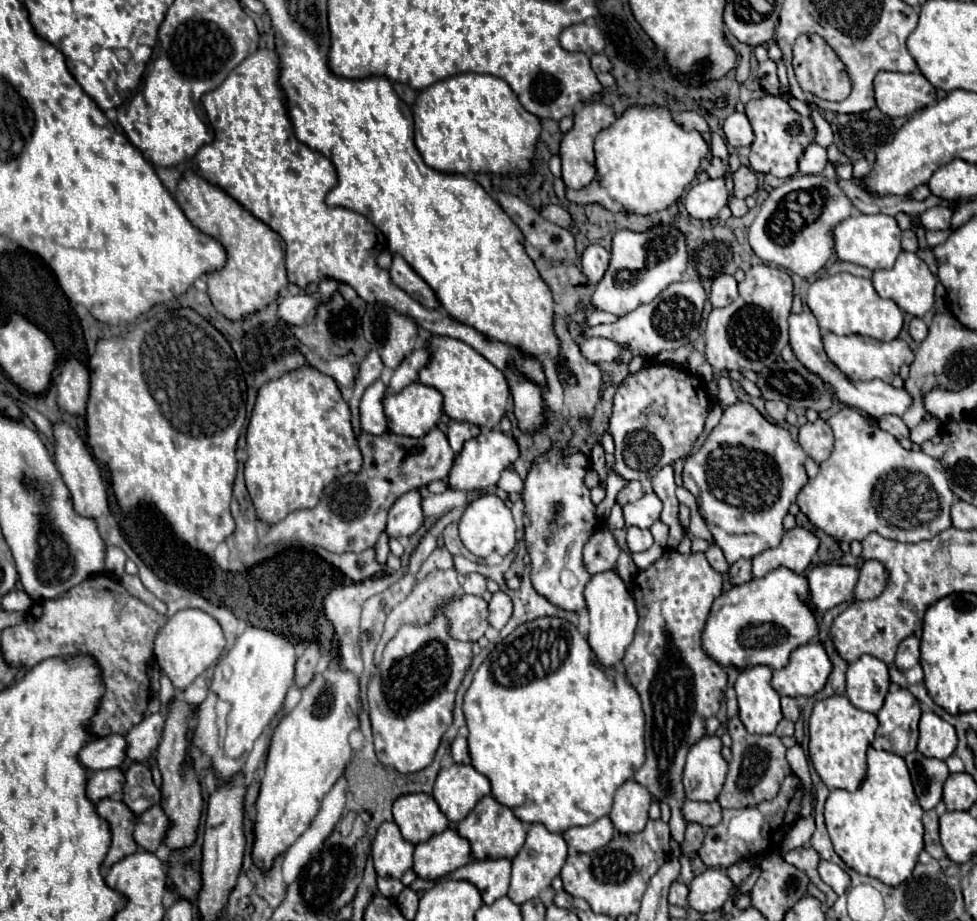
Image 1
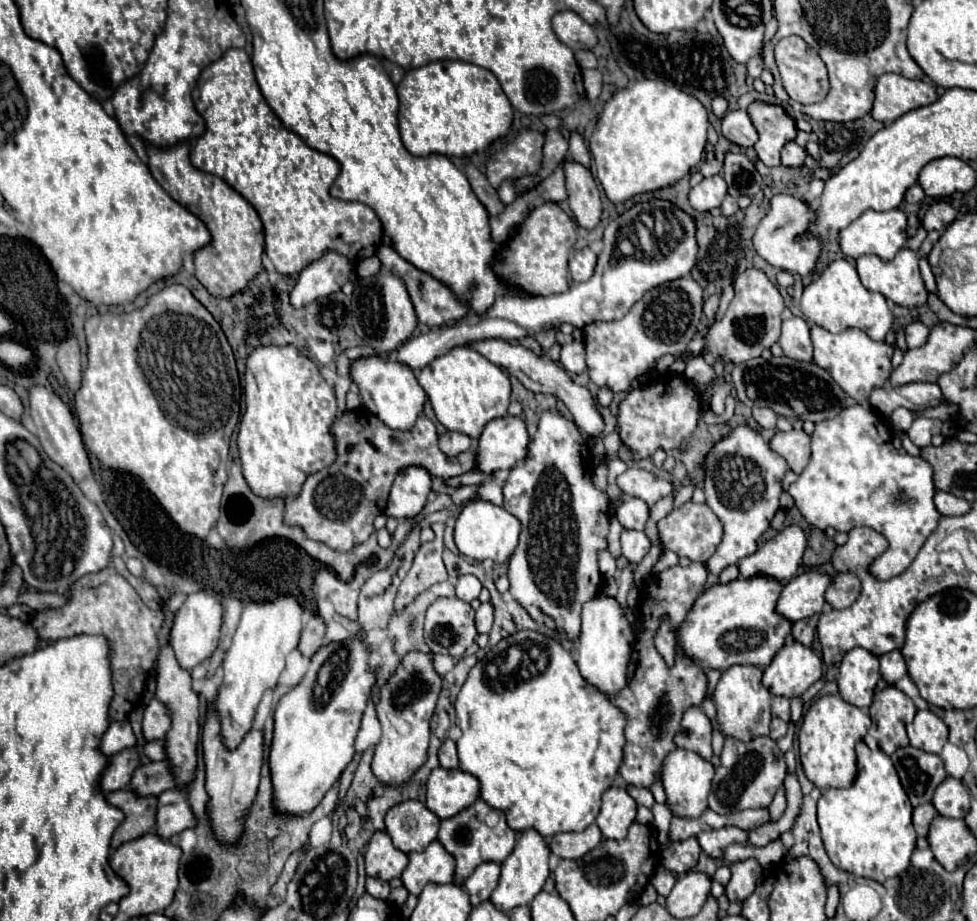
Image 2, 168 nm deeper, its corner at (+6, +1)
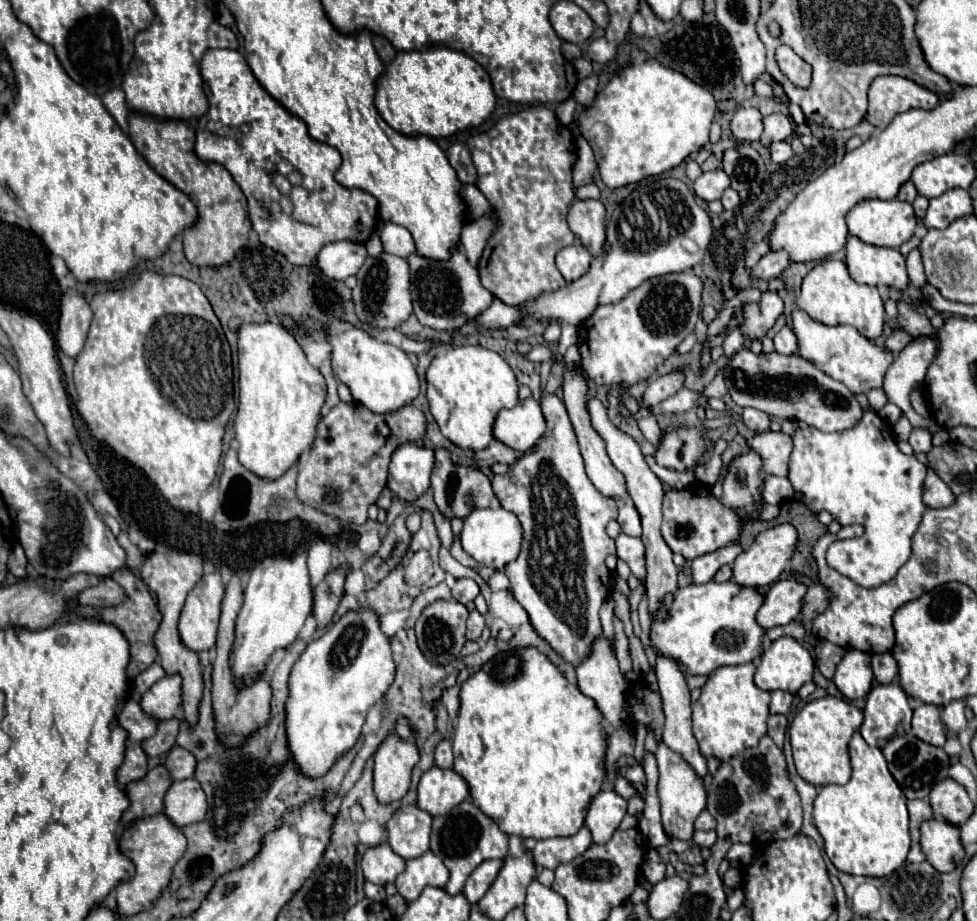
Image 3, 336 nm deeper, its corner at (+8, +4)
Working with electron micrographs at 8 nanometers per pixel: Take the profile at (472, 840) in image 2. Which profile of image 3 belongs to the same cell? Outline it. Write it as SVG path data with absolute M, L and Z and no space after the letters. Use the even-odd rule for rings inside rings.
M470 799L454 807L448 815L434 817L432 835L430 835L430 851L442 859L446 869L450 871L450 881L446 891L450 895L458 895L464 889L470 873L486 859L504 859L508 849L508 835L498 829L498 825L486 817Z

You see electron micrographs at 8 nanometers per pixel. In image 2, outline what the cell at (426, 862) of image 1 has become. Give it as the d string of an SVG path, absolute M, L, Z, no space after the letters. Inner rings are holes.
M430 842L430 846L422 852L410 852L410 862L402 872L402 882L410 894L420 894L422 888L430 882L448 884L454 880L454 856L438 842Z

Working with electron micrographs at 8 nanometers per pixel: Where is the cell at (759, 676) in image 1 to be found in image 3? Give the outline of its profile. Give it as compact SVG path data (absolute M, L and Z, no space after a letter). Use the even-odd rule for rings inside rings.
M754 663L720 667L710 673L708 681L702 685L700 699L692 703L692 721L694 737L704 757L716 757L724 763L740 755L740 751L756 747L760 737L766 733L770 693L754 685L754 671Z

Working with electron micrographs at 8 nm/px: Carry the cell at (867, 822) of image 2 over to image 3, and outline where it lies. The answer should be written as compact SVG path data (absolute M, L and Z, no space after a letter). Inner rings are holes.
M856 731L848 743L852 777L846 785L826 785L814 801L814 823L824 839L824 851L838 871L850 875L886 877L906 861L910 849L906 799L892 779L880 749L868 747Z

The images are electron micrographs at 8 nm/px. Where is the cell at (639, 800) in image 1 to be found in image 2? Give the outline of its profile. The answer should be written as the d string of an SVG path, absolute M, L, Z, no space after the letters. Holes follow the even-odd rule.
M608 788L602 794L602 808L596 816L596 824L600 826L604 838L624 838L626 830L636 820L636 806L636 800L626 788Z

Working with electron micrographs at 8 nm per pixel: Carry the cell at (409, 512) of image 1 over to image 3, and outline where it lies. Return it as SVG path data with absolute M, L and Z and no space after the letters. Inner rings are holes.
M402 443L392 453L388 487L396 497L416 501L428 487L434 467L434 449L418 443Z

